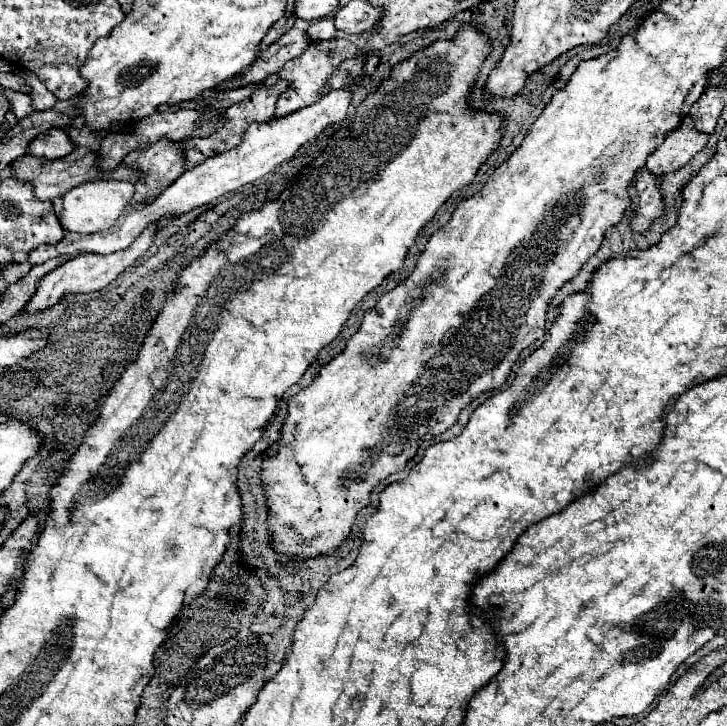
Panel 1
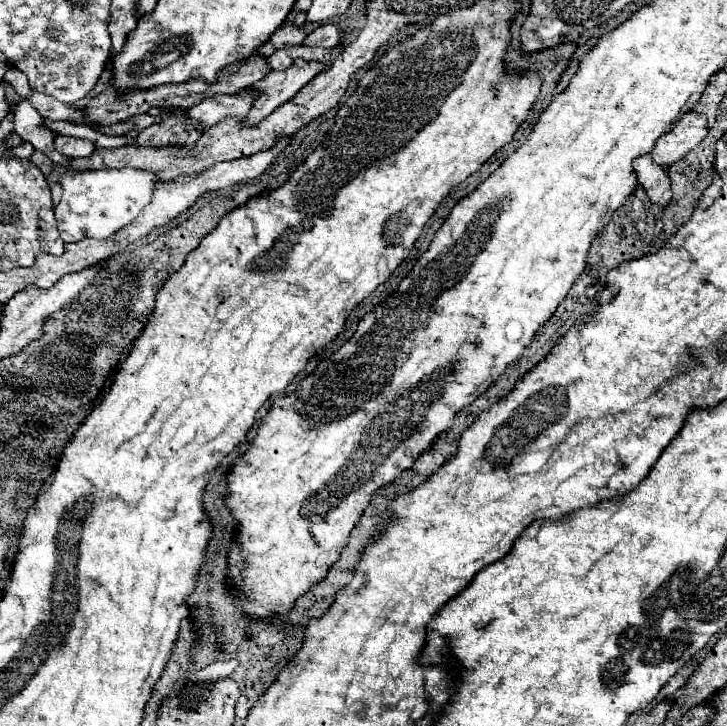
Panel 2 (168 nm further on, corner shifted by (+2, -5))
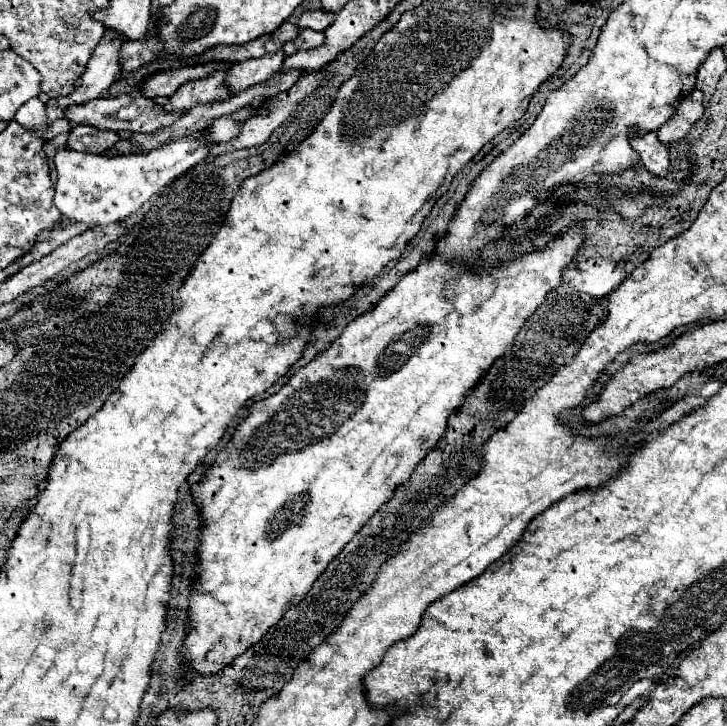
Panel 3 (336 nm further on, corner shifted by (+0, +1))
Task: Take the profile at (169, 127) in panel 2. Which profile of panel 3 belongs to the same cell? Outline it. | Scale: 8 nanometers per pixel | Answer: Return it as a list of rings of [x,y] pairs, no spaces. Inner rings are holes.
[[[217,69],[211,71],[211,75],[195,79],[191,83],[183,83],[183,87],[179,87],[179,91],[175,91],[175,95],[169,97],[169,101],[165,103],[165,111],[179,111],[179,109],[191,109],[193,105],[199,103],[209,103],[211,99],[223,99],[225,95],[229,95],[227,91],[227,83],[225,83],[225,71]]]

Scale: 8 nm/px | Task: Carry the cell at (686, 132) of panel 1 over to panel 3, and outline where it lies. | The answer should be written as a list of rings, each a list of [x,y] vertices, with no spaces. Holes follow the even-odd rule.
[[[695,87],[689,95],[679,99],[671,119],[657,129],[659,141],[663,141],[667,145],[667,143],[683,139],[689,133],[691,125],[703,115],[703,111],[705,111],[705,107],[703,107],[703,93]]]

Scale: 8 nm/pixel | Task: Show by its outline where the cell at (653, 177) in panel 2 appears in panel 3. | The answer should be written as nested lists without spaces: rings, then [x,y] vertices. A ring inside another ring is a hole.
[[[645,133],[645,135],[631,135],[631,147],[639,153],[643,165],[659,177],[667,175],[669,167],[669,151],[667,145],[663,145],[657,139],[657,133]]]

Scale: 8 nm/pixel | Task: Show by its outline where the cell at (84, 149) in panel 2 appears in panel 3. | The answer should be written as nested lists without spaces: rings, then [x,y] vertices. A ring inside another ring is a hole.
[[[77,125],[69,131],[69,147],[85,153],[105,153],[119,141],[119,133],[115,131],[99,131],[91,125]]]

